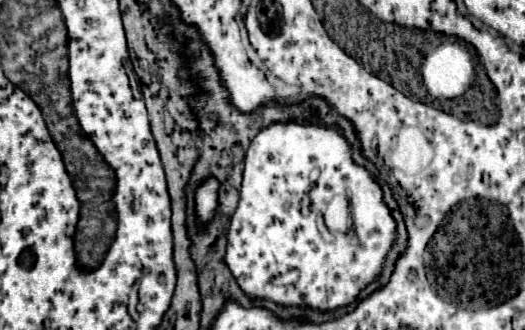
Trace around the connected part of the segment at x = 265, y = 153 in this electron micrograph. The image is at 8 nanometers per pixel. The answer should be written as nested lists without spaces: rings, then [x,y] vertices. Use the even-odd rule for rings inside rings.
[[[291,122],[291,124],[271,124],[269,128],[261,130],[253,138],[245,154],[241,198],[231,218],[231,226],[227,234],[227,256],[225,256],[225,262],[231,274],[235,276],[237,284],[251,298],[267,298],[277,304],[311,306],[319,310],[333,310],[333,308],[347,306],[355,302],[359,292],[381,274],[383,260],[393,240],[395,240],[395,220],[391,218],[389,208],[381,200],[381,188],[363,166],[357,166],[351,160],[351,148],[339,130],[327,130],[323,126],[317,126],[315,122],[305,122],[305,124]],[[313,168],[319,168],[320,174],[324,175],[324,187],[339,188],[335,194],[339,192],[347,194],[351,214],[353,214],[353,234],[357,246],[341,246],[341,238],[337,238],[337,234],[333,242],[323,240],[323,236],[317,234],[315,218],[305,216],[301,212],[301,200],[307,194],[313,194],[315,190],[311,188],[311,180],[309,180]],[[291,268],[299,270],[299,280],[293,286],[273,284],[275,276]]]

